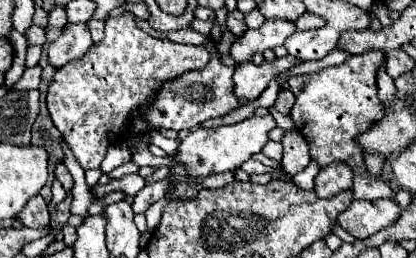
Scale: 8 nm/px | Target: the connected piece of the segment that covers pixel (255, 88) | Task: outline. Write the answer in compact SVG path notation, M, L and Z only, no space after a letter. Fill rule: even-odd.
M285 56L277 58L275 62L265 62L263 66L237 66L233 74L233 96L237 98L239 106L247 106L253 100L257 100L273 76L279 76L281 72L285 72L291 66L297 66L299 62L301 60L297 60L295 56Z

